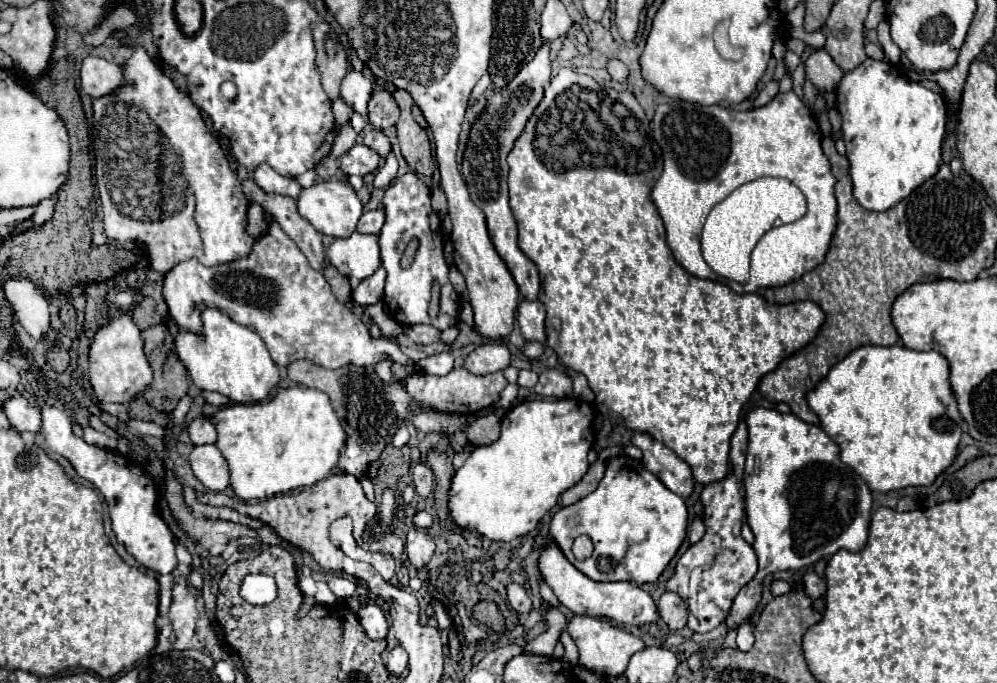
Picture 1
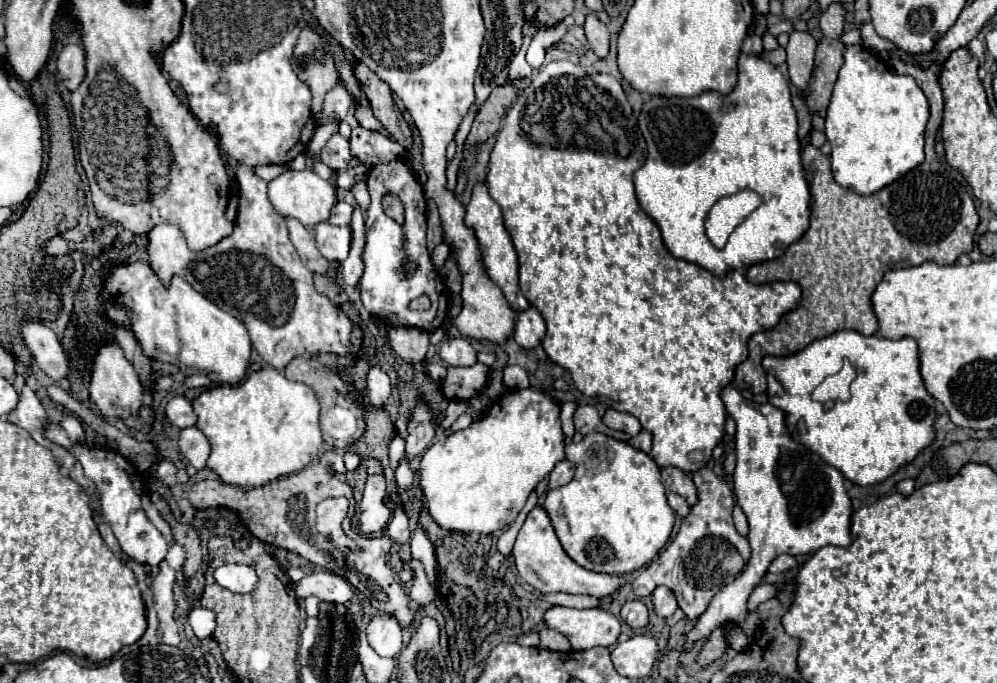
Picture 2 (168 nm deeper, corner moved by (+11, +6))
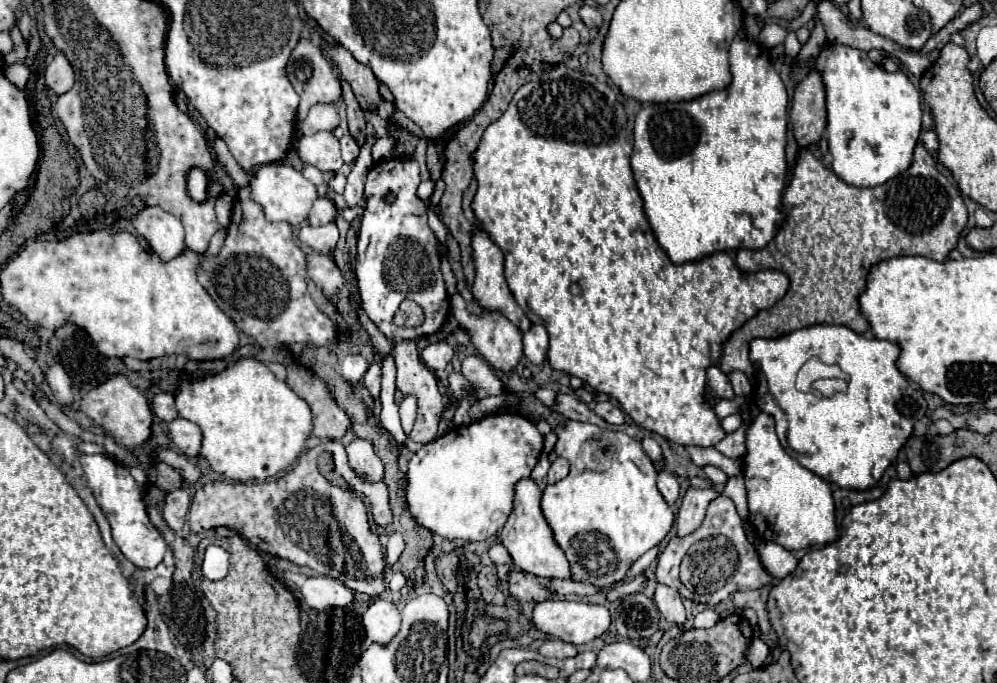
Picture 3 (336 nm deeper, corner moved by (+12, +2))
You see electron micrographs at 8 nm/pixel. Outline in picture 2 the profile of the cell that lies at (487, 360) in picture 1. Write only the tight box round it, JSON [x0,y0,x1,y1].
[439,338,477,366]

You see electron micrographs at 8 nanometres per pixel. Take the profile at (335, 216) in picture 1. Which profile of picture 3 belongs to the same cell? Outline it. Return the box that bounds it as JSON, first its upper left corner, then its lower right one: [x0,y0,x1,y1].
[250,162,318,226]

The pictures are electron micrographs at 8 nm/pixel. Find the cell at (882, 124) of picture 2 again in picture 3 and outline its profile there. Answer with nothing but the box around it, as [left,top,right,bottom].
[814,44,920,188]

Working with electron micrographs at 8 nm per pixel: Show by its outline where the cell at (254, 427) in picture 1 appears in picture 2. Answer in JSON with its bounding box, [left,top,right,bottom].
[193,368,323,488]

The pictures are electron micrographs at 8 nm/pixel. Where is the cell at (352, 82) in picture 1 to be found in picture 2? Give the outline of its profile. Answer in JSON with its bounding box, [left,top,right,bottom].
[315,82,353,124]

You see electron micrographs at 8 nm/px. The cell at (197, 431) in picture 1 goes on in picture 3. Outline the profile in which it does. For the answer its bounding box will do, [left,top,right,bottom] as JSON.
[152,392,178,422]

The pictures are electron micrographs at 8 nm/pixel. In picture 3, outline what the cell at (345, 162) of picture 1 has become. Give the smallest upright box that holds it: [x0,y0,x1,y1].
[298,132,344,172]

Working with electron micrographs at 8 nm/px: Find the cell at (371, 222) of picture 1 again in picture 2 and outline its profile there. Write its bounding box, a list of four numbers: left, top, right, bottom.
[329,200,355,226]

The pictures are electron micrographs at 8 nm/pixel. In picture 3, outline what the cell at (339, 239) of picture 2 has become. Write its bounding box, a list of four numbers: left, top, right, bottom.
[298,222,338,254]

